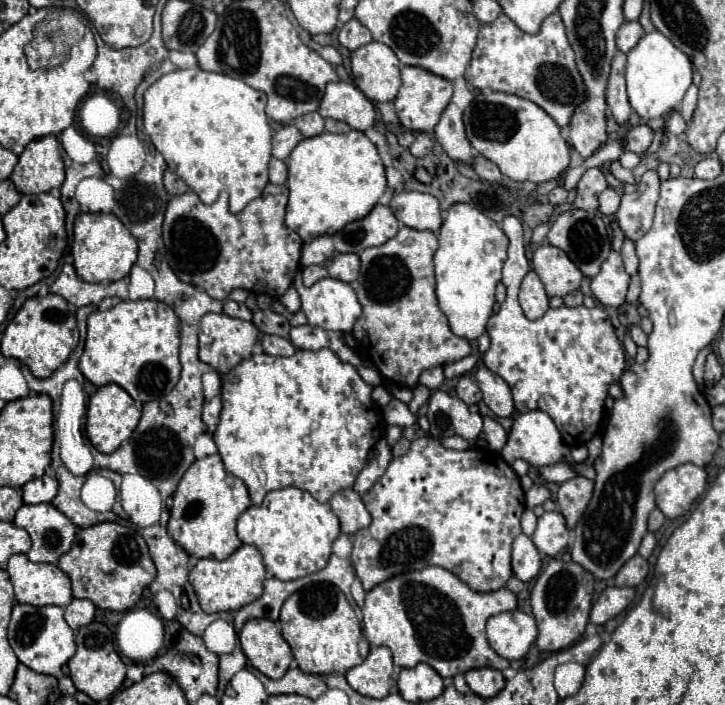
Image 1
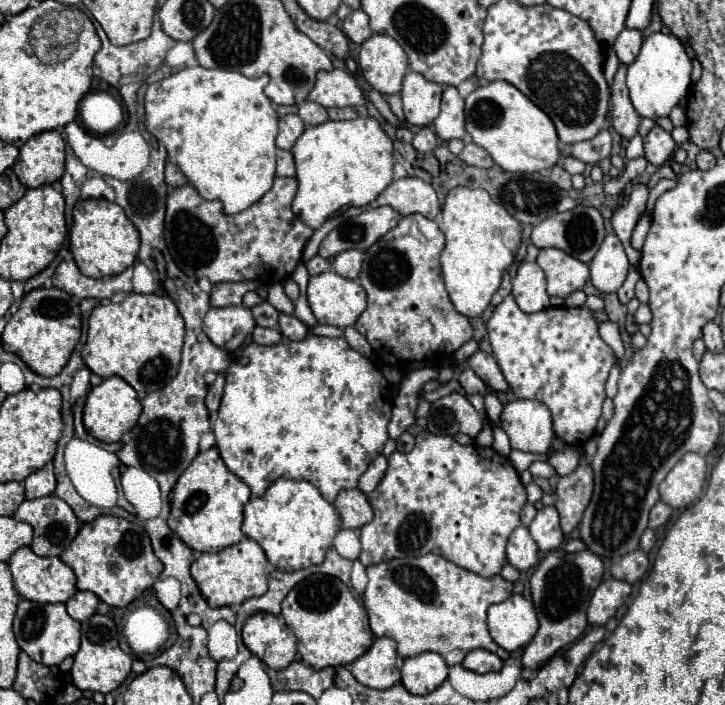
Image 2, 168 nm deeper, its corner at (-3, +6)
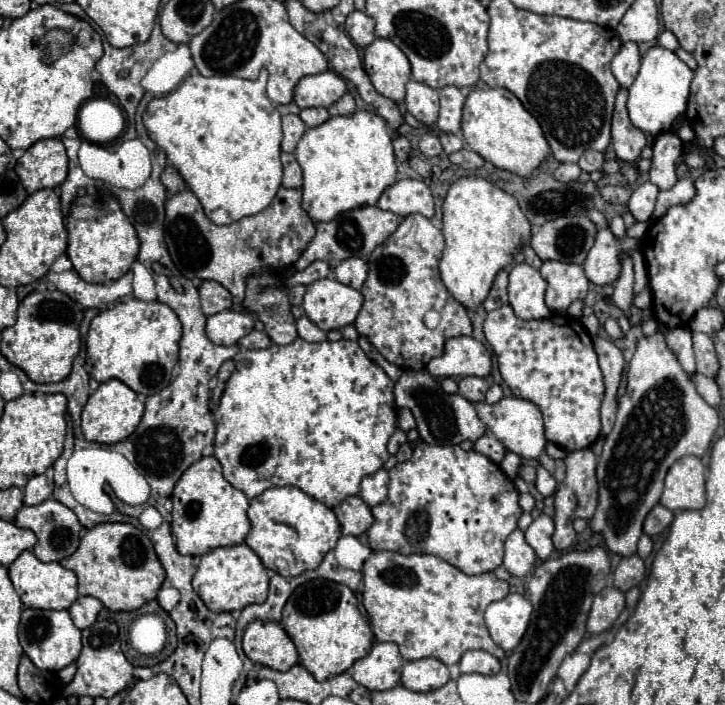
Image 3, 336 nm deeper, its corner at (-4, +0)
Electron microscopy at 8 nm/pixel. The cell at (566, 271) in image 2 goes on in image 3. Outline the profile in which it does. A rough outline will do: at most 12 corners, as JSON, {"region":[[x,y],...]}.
{"region":[[545,261],[545,303],[565,313],[585,299],[589,279],[581,265]]}

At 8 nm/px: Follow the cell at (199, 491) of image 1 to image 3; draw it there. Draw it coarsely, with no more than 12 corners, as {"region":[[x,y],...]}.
{"region":[[201,457],[175,483],[181,555],[245,543],[249,499]]}

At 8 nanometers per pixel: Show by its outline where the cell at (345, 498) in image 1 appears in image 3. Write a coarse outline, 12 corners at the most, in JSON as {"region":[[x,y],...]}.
{"region":[[347,497],[335,515],[341,535],[361,535],[373,525],[367,503]]}

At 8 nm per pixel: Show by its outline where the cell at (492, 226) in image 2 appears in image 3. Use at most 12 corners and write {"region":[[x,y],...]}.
{"region":[[479,175],[443,203],[439,273],[467,309],[489,295],[531,225]]}

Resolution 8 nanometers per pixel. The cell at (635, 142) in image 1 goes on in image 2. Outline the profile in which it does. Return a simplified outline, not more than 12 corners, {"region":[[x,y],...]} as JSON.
{"region":[[654,127],[644,137],[646,159],[660,167],[676,143],[668,131]]}

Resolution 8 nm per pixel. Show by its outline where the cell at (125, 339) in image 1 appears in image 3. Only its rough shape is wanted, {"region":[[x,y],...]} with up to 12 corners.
{"region":[[159,301],[95,315],[87,373],[155,395],[173,379],[181,323]]}

